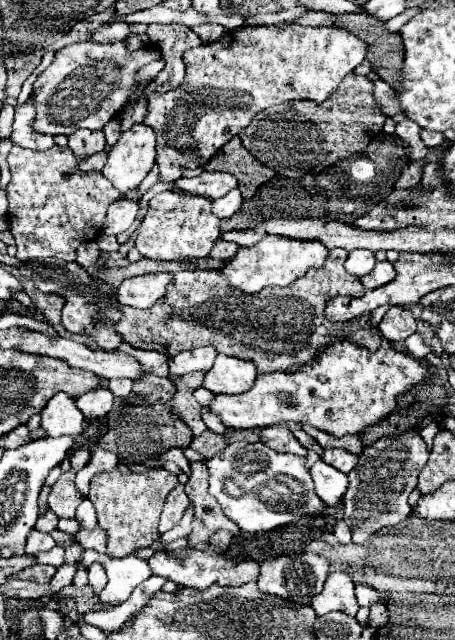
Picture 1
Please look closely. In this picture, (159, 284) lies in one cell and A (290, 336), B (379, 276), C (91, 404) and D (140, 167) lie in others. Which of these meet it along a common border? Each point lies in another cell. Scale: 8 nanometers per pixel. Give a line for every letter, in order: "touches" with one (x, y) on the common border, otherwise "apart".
A: touches (155, 302)
B: apart
C: apart
D: apart

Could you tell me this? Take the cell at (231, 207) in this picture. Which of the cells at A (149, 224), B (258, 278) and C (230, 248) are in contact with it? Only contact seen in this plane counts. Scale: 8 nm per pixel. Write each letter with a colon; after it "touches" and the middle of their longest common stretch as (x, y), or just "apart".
A: touches (213, 212)
B: apart
C: apart

